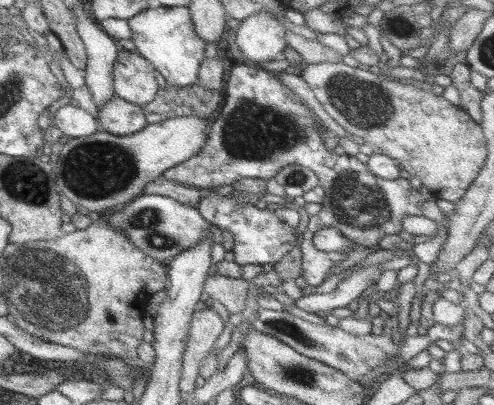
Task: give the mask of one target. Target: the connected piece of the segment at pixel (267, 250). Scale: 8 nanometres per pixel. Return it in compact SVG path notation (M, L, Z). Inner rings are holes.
M212 193L201 198L197 203L197 210L209 224L230 231L234 235L234 246L231 250L234 252L234 261L239 266L275 264L292 249L298 237L296 228L282 222L274 211L268 210L254 198L253 202L240 206L240 201L236 202L231 196L220 198Z

